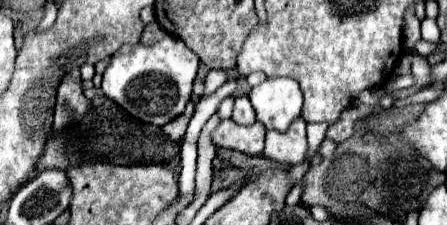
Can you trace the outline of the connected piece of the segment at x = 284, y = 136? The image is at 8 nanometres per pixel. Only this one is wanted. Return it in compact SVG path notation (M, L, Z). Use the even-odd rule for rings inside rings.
M298 117L288 131L266 131L264 157L282 163L282 165L298 165L306 155L306 121Z

